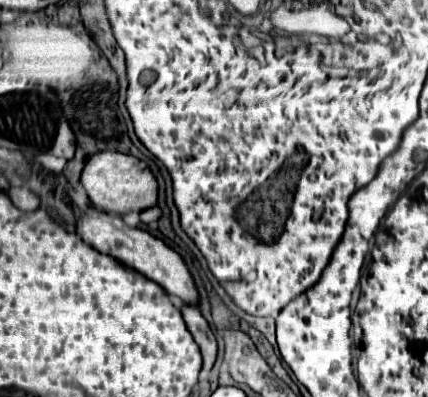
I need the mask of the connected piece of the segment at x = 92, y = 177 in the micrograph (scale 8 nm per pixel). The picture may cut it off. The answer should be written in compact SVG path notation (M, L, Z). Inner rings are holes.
M99 152L93 154L79 176L81 186L85 188L89 200L95 208L109 212L109 214L127 214L127 212L141 212L145 208L155 206L157 202L157 182L147 168L135 156L121 154L121 152Z

